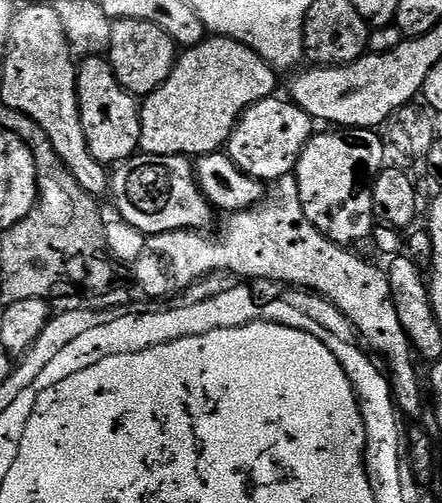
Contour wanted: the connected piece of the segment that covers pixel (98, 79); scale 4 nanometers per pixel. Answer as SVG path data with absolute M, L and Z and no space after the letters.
M103 56L84 57L77 66L75 87L79 93L81 124L85 128L85 140L92 156L104 164L118 164L135 157L141 136L141 102L115 79L110 61Z

